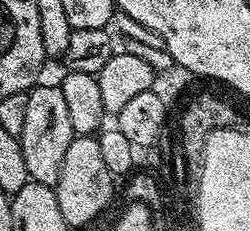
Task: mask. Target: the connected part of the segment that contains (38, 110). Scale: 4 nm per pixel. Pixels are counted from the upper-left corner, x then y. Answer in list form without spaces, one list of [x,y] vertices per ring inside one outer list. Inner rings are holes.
[[[37,84],[27,91],[26,121],[19,139],[29,179],[38,184],[55,187],[58,172],[62,172],[62,159],[66,157],[66,148],[70,148],[70,140],[74,135],[70,128],[70,111],[66,108],[66,99],[62,97],[59,85],[44,85]]]

